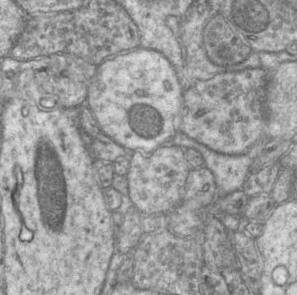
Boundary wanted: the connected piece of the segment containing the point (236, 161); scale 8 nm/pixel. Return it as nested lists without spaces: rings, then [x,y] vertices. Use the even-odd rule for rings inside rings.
[[[177,132],[169,143],[183,149],[195,149],[202,155],[204,166],[212,172],[215,179],[215,196],[223,198],[234,191],[241,190],[250,174],[250,167],[266,144],[266,140],[256,141],[245,153],[240,155],[218,153],[182,132]]]

